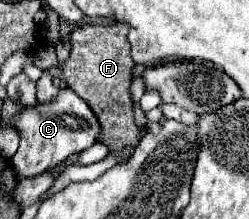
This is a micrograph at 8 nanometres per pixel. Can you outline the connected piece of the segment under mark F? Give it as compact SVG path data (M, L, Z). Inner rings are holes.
M114 23L114 25L80 25L72 31L70 43L72 51L66 61L58 61L53 45L45 44L35 53L34 64L46 70L57 67L62 71L68 87L78 93L90 109L96 113L102 131L98 141L106 143L112 151L122 151L126 147L134 147L138 141L140 127L134 123L132 115L132 101L130 101L130 81L132 81L132 67L134 61L130 57L130 43L126 39L128 25Z

